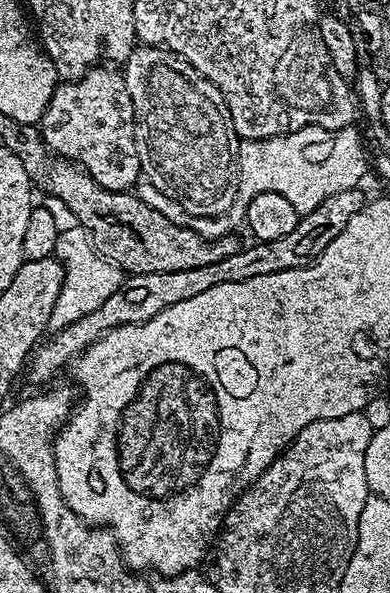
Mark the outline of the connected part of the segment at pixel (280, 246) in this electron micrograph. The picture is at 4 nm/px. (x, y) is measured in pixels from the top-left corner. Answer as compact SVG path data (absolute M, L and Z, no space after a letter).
M361 188L349 189L337 192L321 201L312 212L303 214L292 229L291 234L283 238L253 242L251 246L242 247L230 256L226 256L216 263L205 264L204 267L196 267L188 271L157 271L151 274L130 275L123 280L118 290L96 311L86 314L82 319L65 326L59 333L51 333L41 342L28 361L28 374L34 387L42 387L58 373L58 368L66 360L77 358L82 350L87 349L96 339L104 336L109 329L115 329L121 325L142 325L148 319L160 315L168 307L176 307L176 303L183 302L211 287L221 283L243 282L244 279L252 279L258 275L272 275L279 271L302 269L306 265L313 264L317 256L327 249L328 245L344 231L353 215L361 211L366 202Z

